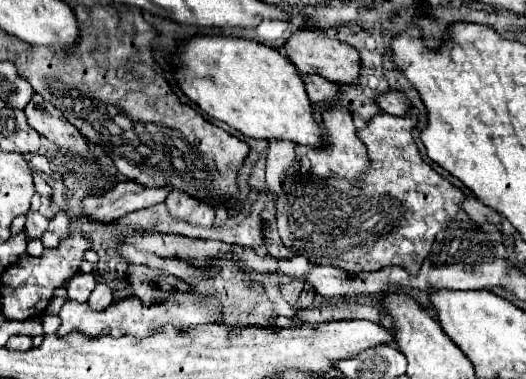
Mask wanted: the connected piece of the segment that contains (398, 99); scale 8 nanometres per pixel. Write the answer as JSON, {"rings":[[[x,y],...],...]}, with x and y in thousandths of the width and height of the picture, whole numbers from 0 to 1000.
{"rings":[[[751,237],[721,248],[713,259],[713,274],[724,285],[724,296],[743,301],[743,306],[770,306],[770,296],[778,290],[778,274],[774,274],[770,253],[759,248],[759,243],[751,243]]]}

